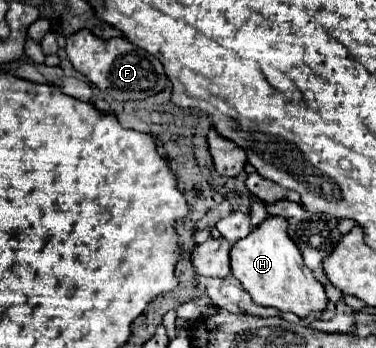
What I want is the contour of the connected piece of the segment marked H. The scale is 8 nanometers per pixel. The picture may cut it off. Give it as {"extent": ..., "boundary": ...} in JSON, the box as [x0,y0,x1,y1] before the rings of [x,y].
{"extent":[230,219,328,319],"boundary":[[[266,219],[246,239],[238,241],[232,247],[230,259],[232,275],[262,307],[290,311],[304,319],[310,313],[322,313],[328,305],[324,285],[314,277],[314,273],[308,267],[304,267],[298,247],[286,235],[286,219]]]}

